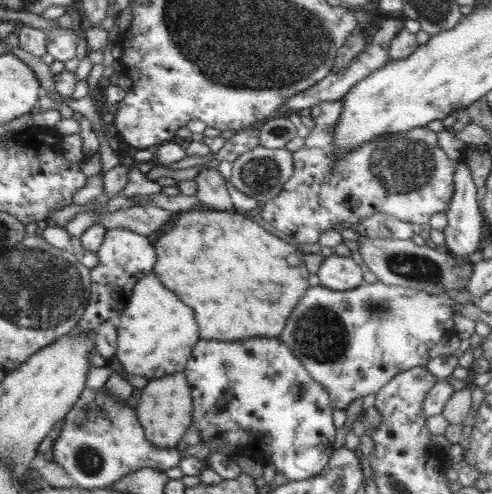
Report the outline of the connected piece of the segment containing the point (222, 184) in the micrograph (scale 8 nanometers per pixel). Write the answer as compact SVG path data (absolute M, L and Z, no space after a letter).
M204 166L195 177L195 181L197 184L195 196L205 208L219 211L233 210L225 179L214 166Z

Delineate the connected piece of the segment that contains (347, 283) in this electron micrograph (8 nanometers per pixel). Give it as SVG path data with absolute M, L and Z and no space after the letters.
M325 252L316 273L322 286L346 291L361 286L364 269L365 267L355 263L351 256L338 256Z

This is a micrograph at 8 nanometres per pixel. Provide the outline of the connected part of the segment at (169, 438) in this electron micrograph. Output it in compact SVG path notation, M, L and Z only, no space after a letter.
M183 372L149 379L141 390L135 414L144 429L145 436L157 448L176 449L187 428L192 422L193 397L190 392L187 376Z

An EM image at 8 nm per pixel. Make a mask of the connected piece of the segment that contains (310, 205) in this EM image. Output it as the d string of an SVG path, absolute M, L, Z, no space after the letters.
M325 101L320 102L317 106L310 108L310 118L314 120L314 128L310 130L310 133L304 138L304 146L293 153L293 167L294 172L290 176L290 180L284 184L282 190L272 198L272 200L261 204L257 210L257 216L262 217L262 220L270 226L274 226L278 230L280 235L286 235L288 238L292 238L298 244L316 244L319 242L320 236L332 229L334 224L341 224L342 222L350 222L350 224L356 226L360 220L364 218L370 218L372 214L380 212L380 214L388 214L390 216L396 216L398 220L404 220L404 222L412 222L412 224L428 224L432 214L436 212L446 212L450 206L450 199L452 199L452 193L454 193L454 171L456 171L456 165L460 163L459 160L452 160L442 150L442 147L438 144L436 133L428 129L427 126L420 126L420 128L412 128L408 132L398 132L398 134L388 134L376 136L372 141L360 144L356 146L354 150L346 152L346 154L340 154L336 156L336 140L334 140L334 131L336 131L336 123L340 119L341 103L339 101Z

